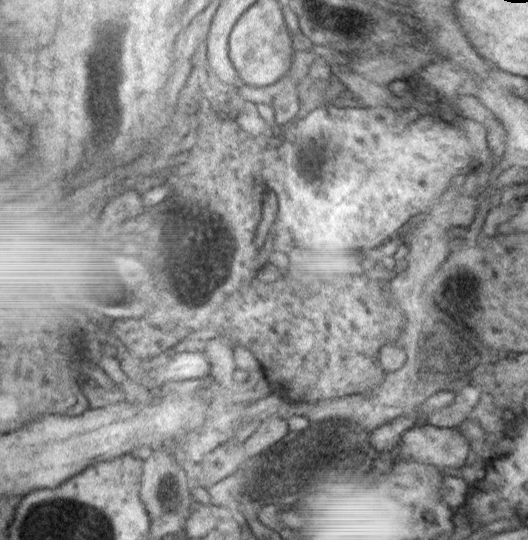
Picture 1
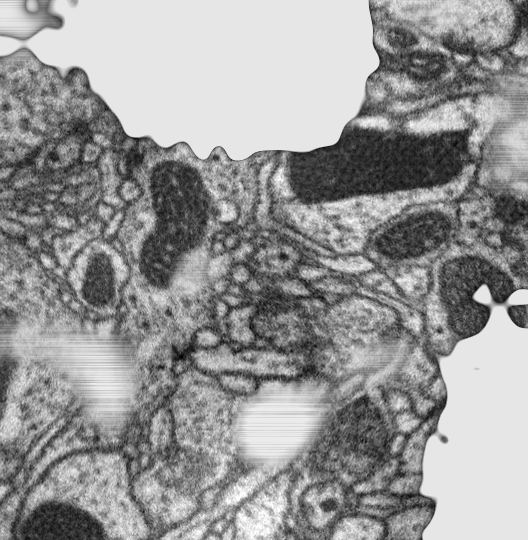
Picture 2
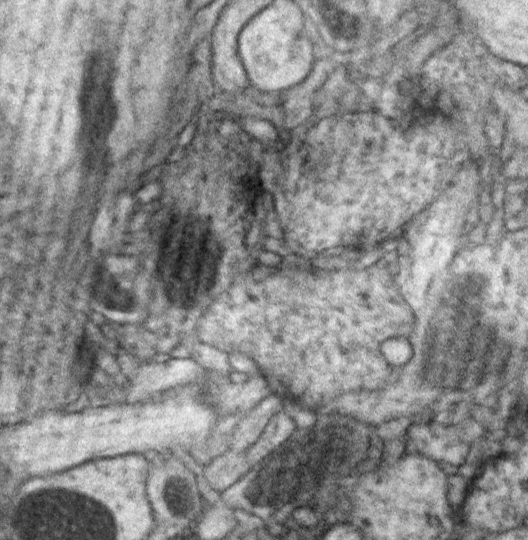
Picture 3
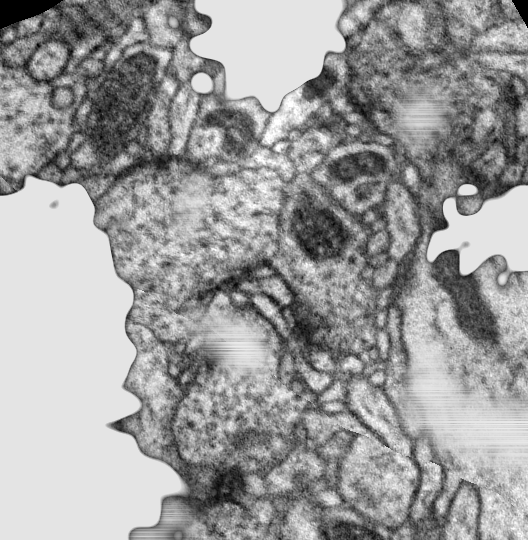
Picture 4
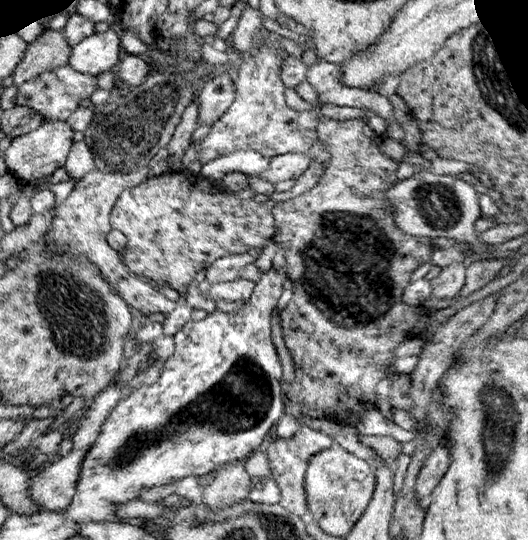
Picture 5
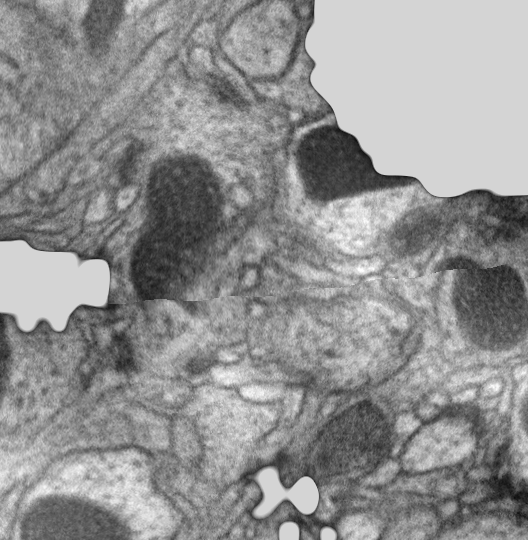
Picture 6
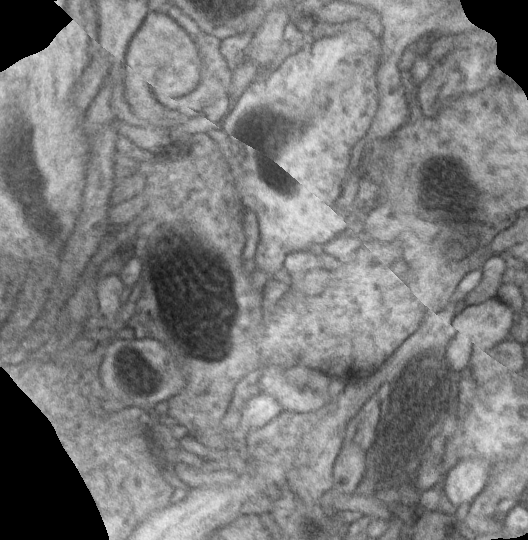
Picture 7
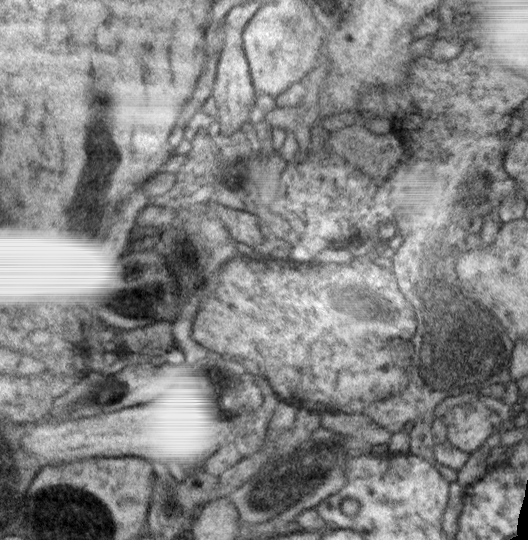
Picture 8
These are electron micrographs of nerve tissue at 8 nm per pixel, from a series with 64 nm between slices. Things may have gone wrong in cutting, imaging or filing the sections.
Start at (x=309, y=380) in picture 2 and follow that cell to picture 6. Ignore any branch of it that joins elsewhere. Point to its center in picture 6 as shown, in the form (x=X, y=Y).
(x=309, y=416)

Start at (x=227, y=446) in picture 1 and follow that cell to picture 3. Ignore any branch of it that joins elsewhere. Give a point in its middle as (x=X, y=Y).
(x=228, y=468)

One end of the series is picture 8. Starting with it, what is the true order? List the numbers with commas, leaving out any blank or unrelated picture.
8, 4, 3, 1, 7, 5, 6, 2

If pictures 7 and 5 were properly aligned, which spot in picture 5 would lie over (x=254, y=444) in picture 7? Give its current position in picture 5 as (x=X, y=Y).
(x=309, y=130)

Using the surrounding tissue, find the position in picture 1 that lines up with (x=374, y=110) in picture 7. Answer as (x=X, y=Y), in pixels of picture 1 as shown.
(x=447, y=200)

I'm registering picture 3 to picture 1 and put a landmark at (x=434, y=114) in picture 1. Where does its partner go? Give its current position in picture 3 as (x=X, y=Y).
(x=434, y=108)

